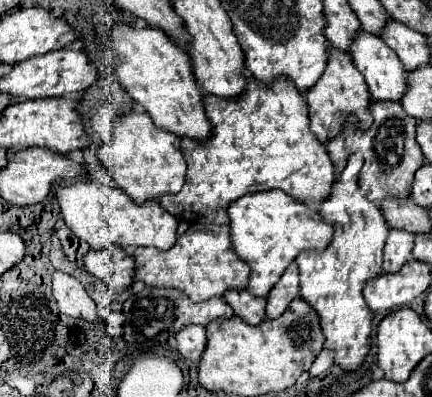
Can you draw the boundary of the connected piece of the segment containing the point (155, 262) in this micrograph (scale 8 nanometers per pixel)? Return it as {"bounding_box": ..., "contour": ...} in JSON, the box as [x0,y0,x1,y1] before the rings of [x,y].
{"bounding_box":[135,224,249,302],"contour":[[[205,224],[201,230],[189,228],[177,244],[163,252],[155,248],[135,248],[135,280],[157,288],[177,288],[193,302],[221,298],[227,290],[243,290],[249,282],[249,266],[235,254],[229,226]]]}

